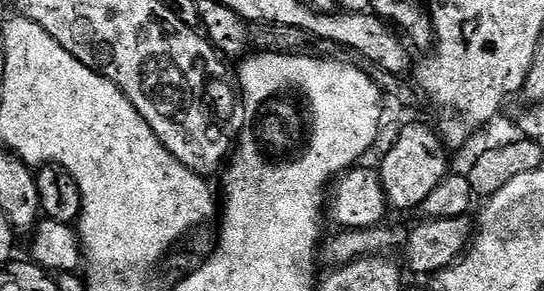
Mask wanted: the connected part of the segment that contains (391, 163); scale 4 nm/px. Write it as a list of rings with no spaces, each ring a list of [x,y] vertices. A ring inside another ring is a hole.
[[[425,125],[407,126],[398,135],[397,142],[386,151],[381,165],[379,164],[383,191],[394,210],[420,210],[427,195],[431,195],[431,191],[435,191],[435,187],[439,187],[439,183],[450,172],[450,154],[440,136],[430,126],[429,129]]]

